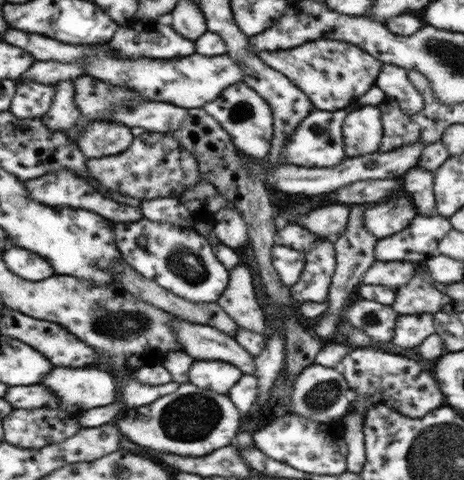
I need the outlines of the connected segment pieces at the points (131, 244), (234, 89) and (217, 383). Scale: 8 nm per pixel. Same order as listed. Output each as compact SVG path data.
M146 218L138 220L138 222L132 222L132 224L122 224L122 222L114 223L114 229L112 230L114 230L116 246L122 254L121 260L128 263L134 270L138 271L142 276L144 276L144 278L157 282L162 288L176 294L176 296L182 296L182 298L194 303L217 303L218 298L220 298L222 293L226 291L226 287L229 283L229 270L216 258L209 240L205 239L203 236L200 236L200 234L198 234L196 231L182 229L182 227L178 227L178 225L166 224L166 222L152 222L152 220L146 220Z
M237 82L227 86L216 100L206 103L203 109L226 130L239 152L253 159L268 155L273 137L273 112L266 100L247 84Z
M196 360L189 370L189 382L194 386L225 395L243 375L233 364L219 360Z

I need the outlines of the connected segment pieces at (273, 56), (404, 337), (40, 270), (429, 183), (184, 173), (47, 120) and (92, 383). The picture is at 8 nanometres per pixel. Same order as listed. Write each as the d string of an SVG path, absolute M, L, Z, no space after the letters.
M324 38L306 42L290 50L260 52L260 58L307 94L315 110L330 112L343 109L369 91L384 65L359 46Z
M428 312L418 315L399 315L397 320L391 341L402 348L417 347L425 338L435 332L434 316Z
M9 246L8 248L10 250L6 250L2 254L2 258L6 262L6 268L12 274L32 282L38 282L56 275L50 263L35 252L16 246Z
M418 166L404 174L404 191L420 216L438 215L433 192L433 174Z
M146 131L140 136L133 137L132 144L124 152L106 158L90 158L86 161L86 166L90 176L98 180L104 188L140 200L168 196L178 198L182 192L194 188L194 184L203 180L196 157L190 155L167 133L161 132Z
M63 80L55 84L52 104L40 118L51 131L66 132L81 115L74 100L74 85L74 80Z
M54 368L42 384L48 386L56 396L62 398L62 406L72 410L72 406L82 412L98 406L112 404L116 400L117 376L96 368Z

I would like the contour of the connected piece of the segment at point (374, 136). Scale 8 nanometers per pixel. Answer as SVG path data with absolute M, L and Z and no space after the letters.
M363 105L349 112L342 126L346 156L363 156L376 152L383 135L381 110L375 105Z

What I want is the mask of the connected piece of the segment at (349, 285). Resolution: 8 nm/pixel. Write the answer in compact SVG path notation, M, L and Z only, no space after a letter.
M364 203L351 206L346 231L344 231L344 235L340 235L340 237L334 240L336 268L329 286L327 305L330 308L327 310L328 313L325 313L320 319L320 322L312 327L312 330L316 332L317 338L322 342L325 340L326 342L330 342L332 336L336 334L336 324L341 320L344 309L348 307L354 290L356 291L357 287L361 285L362 275L374 264L375 246L379 238L374 236L374 234L370 234L364 228L362 216L365 214L368 206L371 206L371 204Z

